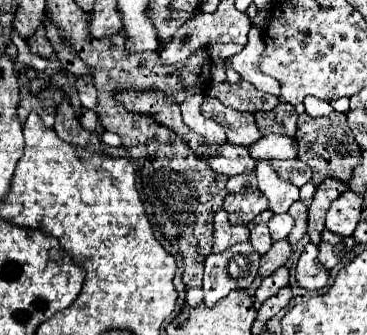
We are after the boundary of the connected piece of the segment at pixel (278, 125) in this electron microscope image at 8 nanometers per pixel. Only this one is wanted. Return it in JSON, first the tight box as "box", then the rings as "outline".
{"box":[254,101,298,137],"outline":[[[280,101],[276,109],[258,111],[258,113],[254,113],[254,117],[256,117],[256,125],[258,125],[262,135],[276,133],[276,135],[294,137],[294,133],[296,133],[298,113],[296,113],[294,105],[290,105],[290,103]]]}

